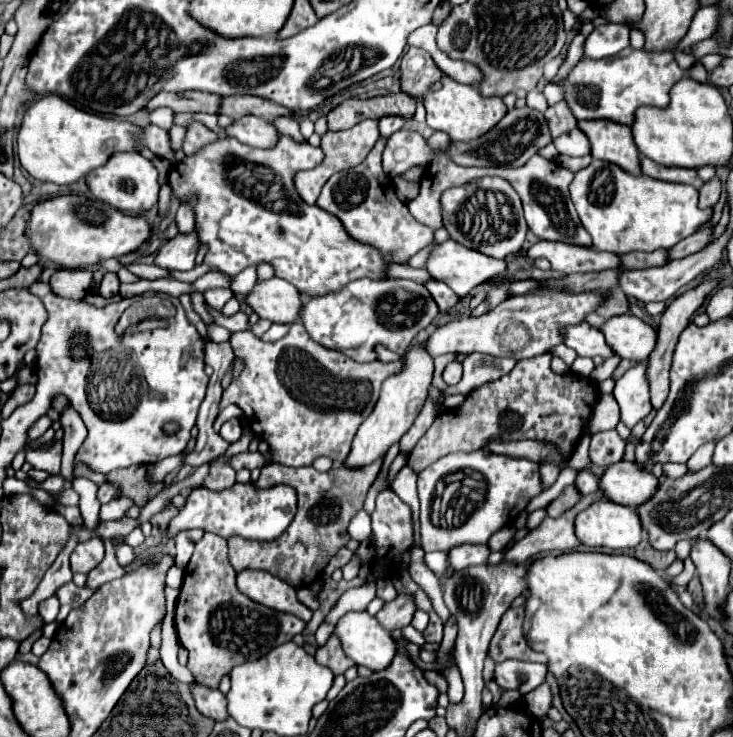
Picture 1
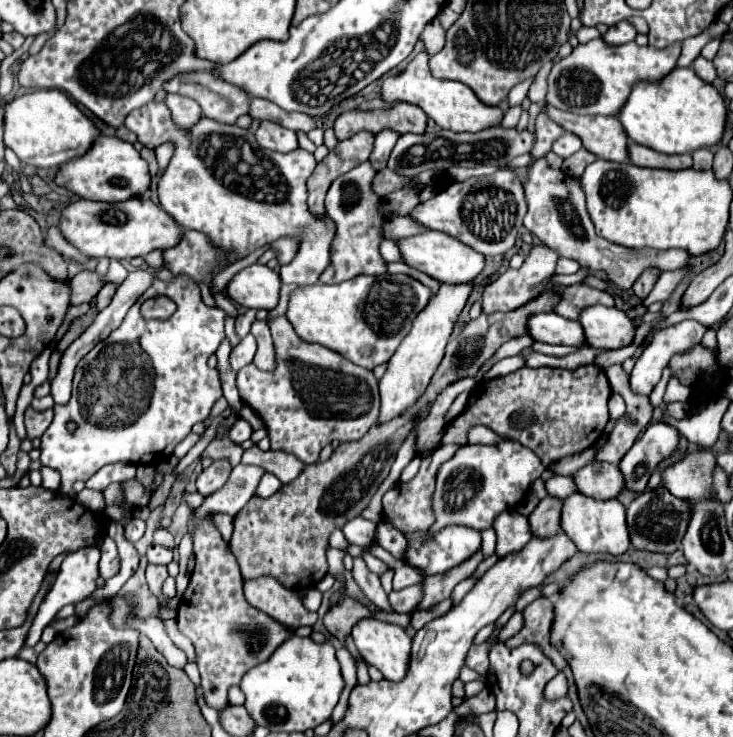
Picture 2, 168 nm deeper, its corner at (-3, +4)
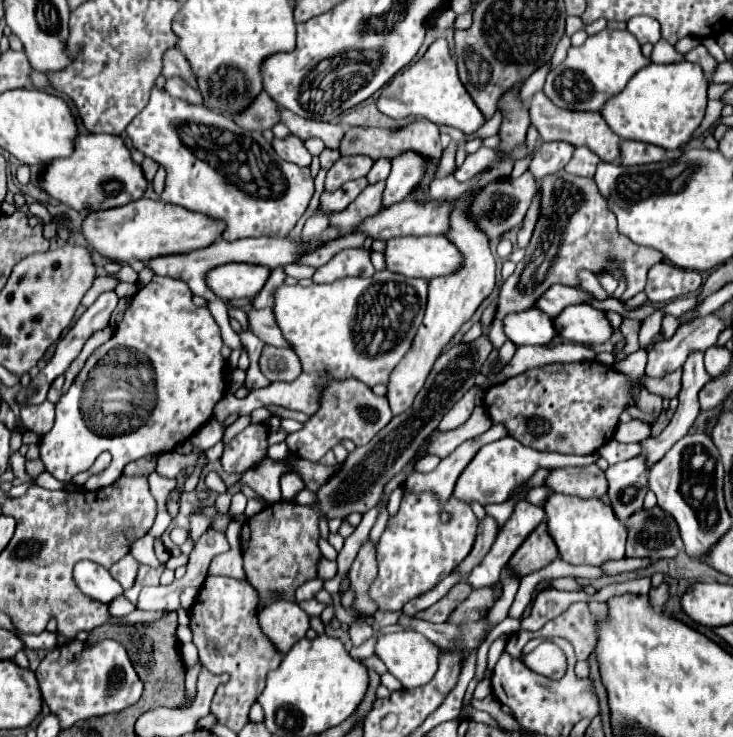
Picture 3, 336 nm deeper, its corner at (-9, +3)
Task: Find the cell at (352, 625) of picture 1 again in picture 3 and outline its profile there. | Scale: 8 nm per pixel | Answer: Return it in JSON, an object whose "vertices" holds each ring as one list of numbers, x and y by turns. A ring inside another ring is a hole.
{"vertices":[[399,631,399,633,387,633,379,635,375,643,375,655,385,663,387,671,397,677,405,689,419,687,433,679,437,671,437,657,439,657,439,647,429,643,423,635,417,635,415,631]]}

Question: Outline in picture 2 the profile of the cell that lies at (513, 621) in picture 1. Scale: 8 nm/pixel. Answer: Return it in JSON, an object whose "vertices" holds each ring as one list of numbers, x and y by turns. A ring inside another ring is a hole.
{"vertices":[[539,598,533,604,529,604,523,612,525,626,519,634,509,638,505,642,507,648,517,648,521,644,539,644,545,654,553,660,553,664,563,670,567,666,567,660,559,654,555,646,551,646,551,622,553,622,553,602,549,598]]}

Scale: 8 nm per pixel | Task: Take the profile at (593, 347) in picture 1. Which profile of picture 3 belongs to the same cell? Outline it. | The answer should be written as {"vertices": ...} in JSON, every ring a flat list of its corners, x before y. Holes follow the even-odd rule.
{"vertices":[[539,307,505,317,505,335,519,345,549,345,557,337,553,319]]}

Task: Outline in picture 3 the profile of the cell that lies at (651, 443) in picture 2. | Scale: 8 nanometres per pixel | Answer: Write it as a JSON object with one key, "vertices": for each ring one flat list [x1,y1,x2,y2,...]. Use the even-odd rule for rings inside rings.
{"vertices":[[645,455,621,461,609,467,605,473,609,481,607,495,611,497,611,507,617,511,617,517,625,521,629,515,633,515,633,511,643,507,645,493,649,491]]}

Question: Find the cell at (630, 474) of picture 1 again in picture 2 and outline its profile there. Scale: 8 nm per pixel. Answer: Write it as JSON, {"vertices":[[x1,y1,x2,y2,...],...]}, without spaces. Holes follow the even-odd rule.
{"vertices":[[597,460,587,464,583,470,577,470,573,474,573,482,579,494,585,494,597,500,615,498,625,486,623,476,615,464,597,462]]}

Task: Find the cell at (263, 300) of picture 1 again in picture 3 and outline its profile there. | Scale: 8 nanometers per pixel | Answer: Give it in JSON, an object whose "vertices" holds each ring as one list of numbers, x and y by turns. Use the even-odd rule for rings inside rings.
{"vertices":[[227,263,209,271,209,287,225,301,255,299,271,275,269,267,249,263]]}

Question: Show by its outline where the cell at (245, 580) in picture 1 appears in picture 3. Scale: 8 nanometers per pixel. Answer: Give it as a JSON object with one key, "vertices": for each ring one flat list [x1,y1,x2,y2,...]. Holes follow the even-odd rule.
{"vertices":[[273,601,259,611,259,623,273,639,279,651,287,653,299,639,305,637,309,625,309,615,291,601]]}

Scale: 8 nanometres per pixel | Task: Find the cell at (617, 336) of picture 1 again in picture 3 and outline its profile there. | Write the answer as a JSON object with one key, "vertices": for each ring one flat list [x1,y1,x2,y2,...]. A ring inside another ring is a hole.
{"vertices":[[587,303,565,307,565,311,555,319,555,325,563,339,587,347,607,343,615,333,605,311]]}

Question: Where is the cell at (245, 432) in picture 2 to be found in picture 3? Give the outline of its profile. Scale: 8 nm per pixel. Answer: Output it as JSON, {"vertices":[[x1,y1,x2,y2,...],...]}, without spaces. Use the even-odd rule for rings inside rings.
{"vertices":[[263,423,247,425,223,451,221,463,229,473,243,473,267,453,267,427]]}

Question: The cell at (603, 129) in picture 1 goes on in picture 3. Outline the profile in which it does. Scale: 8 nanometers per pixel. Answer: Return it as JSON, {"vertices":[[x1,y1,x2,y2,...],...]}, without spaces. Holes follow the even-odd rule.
{"vertices":[[539,91,533,95,533,101,529,105,529,115,531,115,531,123,537,127,539,137,543,141,567,141,567,143,573,143,575,147,585,145,595,155,599,155,603,161,617,163,621,157,621,137,607,127,605,119,599,113,561,109,557,105,553,105,553,101,549,97,545,97,543,91]]}

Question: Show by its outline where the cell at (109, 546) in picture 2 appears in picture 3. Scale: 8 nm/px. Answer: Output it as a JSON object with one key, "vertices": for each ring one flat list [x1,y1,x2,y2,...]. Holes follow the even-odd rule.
{"vertices":[[127,553,123,559,119,559,115,565,111,565,109,573,113,575,113,579,117,579,121,583,123,589,129,589,135,581,135,575,137,575,137,561,133,559,131,553]]}

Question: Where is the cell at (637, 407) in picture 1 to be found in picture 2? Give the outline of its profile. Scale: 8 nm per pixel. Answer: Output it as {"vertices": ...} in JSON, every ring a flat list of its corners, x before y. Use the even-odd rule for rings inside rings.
{"vertices":[[685,320,655,332,649,346,635,362,635,368,631,372,631,388,637,394,649,396,653,386,661,380,665,366,669,366,669,360,675,354,683,354,683,350,691,350,691,346,697,346,705,330,707,328,703,324]]}

